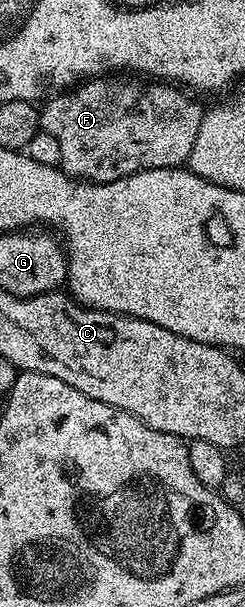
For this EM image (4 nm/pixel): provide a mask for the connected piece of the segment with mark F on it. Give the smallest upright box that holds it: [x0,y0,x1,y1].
[40,74,204,184]

